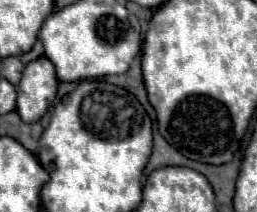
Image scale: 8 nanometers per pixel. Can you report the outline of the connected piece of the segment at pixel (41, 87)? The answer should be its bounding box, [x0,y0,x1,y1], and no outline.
[16,58,58,124]

